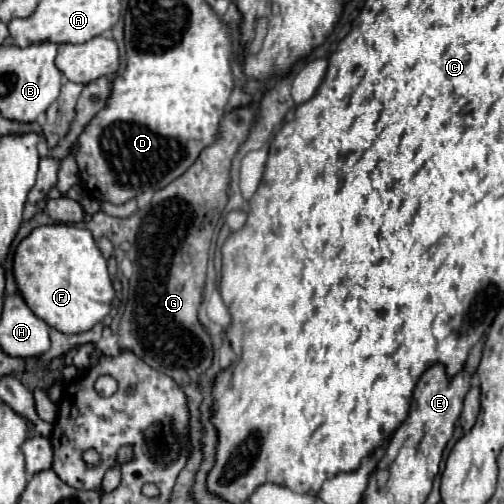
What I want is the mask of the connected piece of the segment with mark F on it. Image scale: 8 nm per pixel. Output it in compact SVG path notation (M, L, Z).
M62 223L34 229L16 249L14 275L28 307L62 333L90 331L112 309L114 287L106 259L88 229Z

